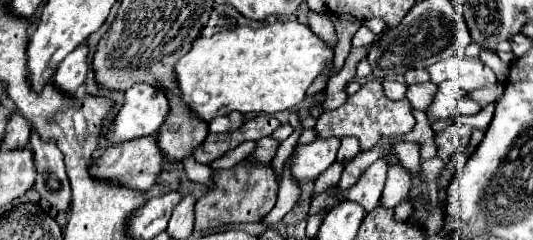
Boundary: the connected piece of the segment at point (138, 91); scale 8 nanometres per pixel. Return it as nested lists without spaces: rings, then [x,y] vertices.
[[[148,83],[132,85],[126,91],[124,105],[106,135],[112,143],[124,143],[142,135],[154,135],[168,117],[170,103],[166,93]]]

